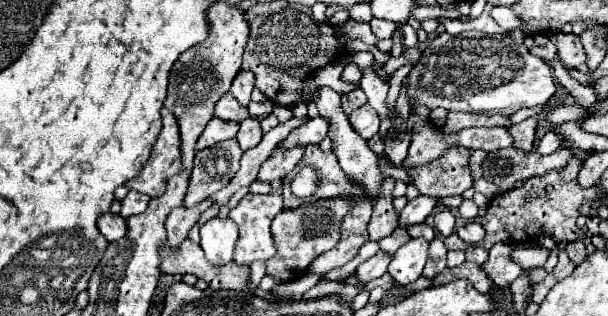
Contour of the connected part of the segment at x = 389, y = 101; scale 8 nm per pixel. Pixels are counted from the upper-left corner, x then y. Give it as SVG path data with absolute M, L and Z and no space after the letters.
M411 64L401 67L392 75L389 81L390 88L388 91L388 98L386 99L386 105L391 112L395 108L396 100L402 89L402 81L408 75L411 69Z

